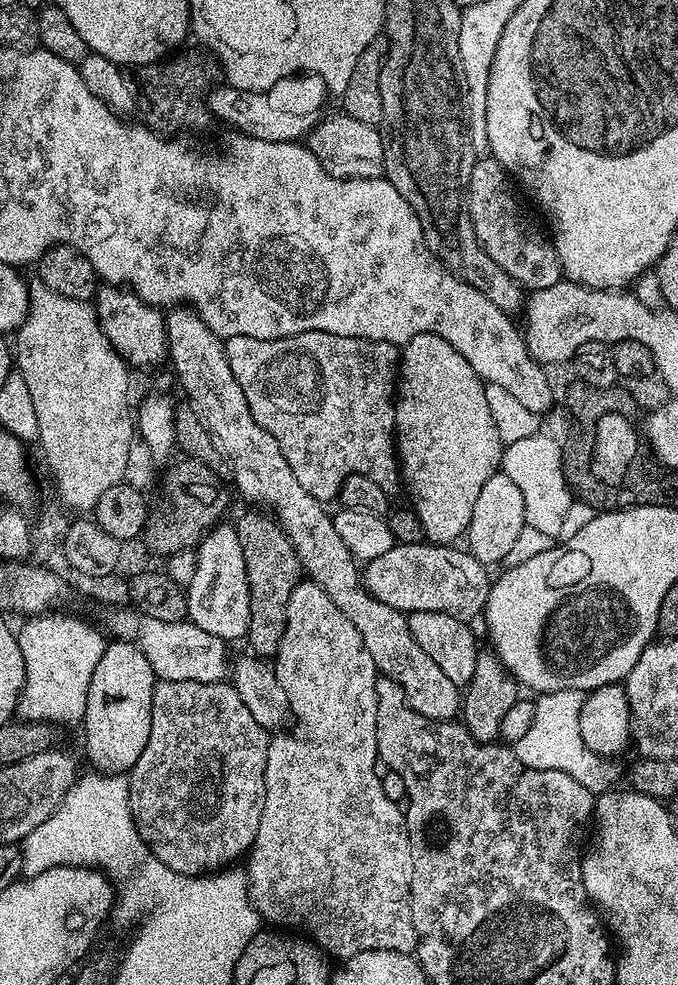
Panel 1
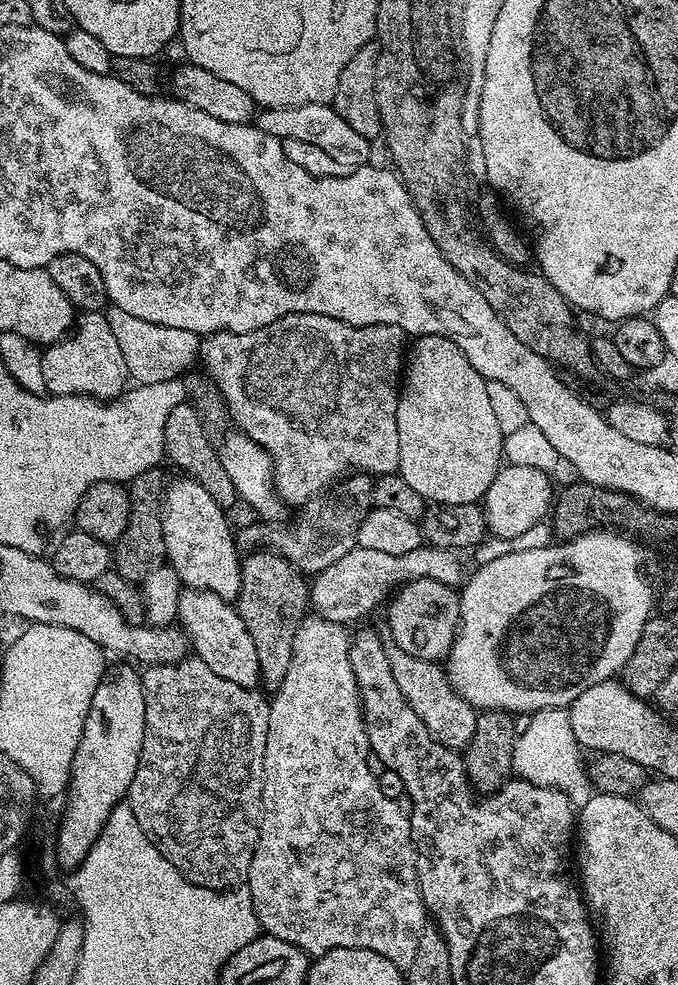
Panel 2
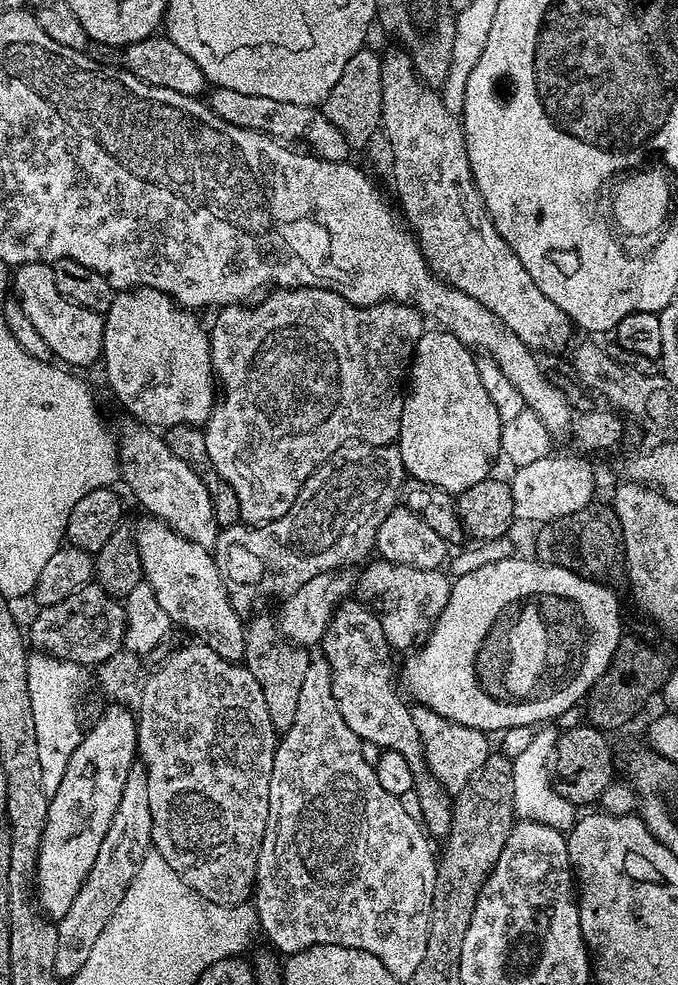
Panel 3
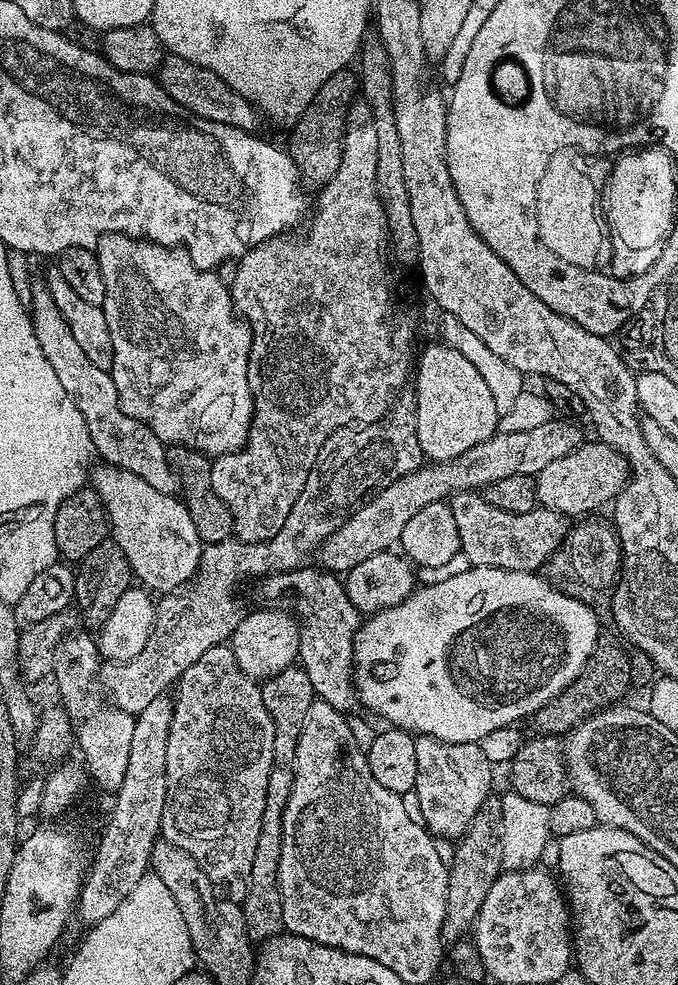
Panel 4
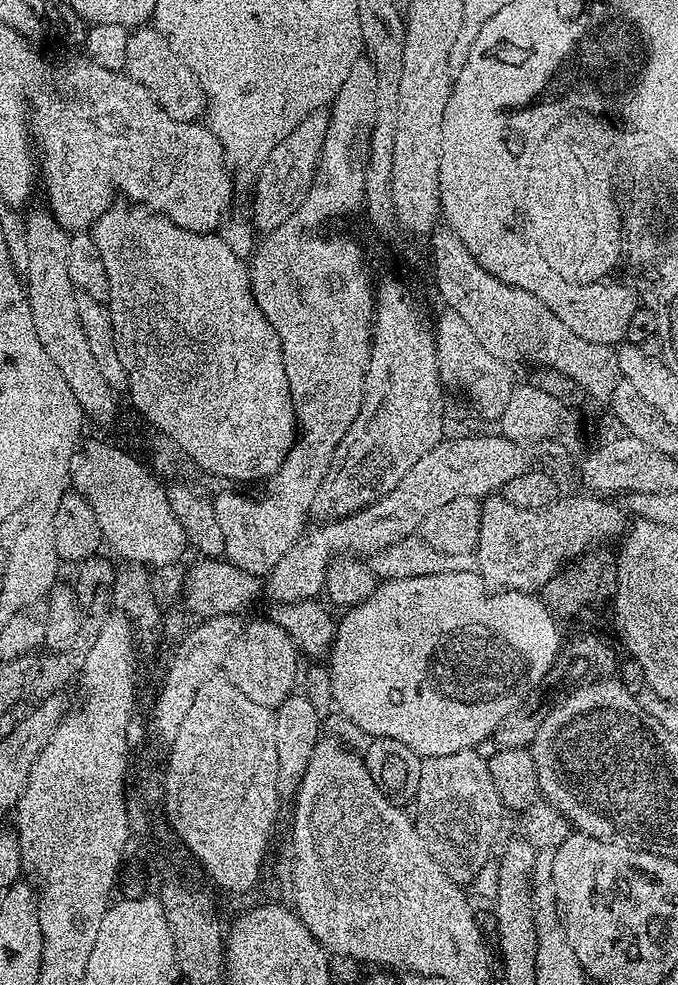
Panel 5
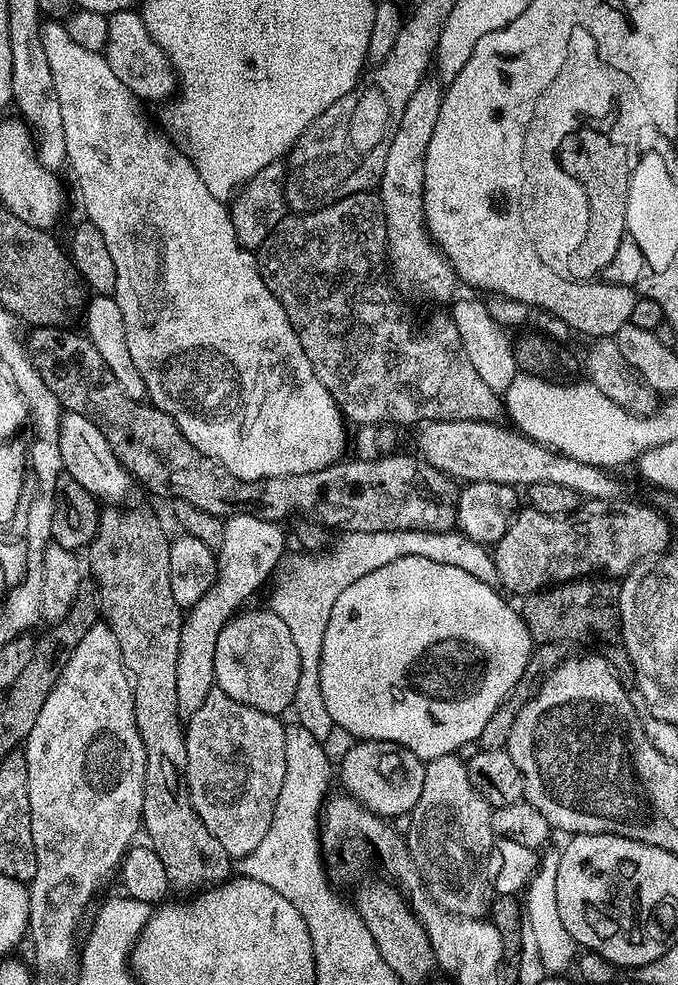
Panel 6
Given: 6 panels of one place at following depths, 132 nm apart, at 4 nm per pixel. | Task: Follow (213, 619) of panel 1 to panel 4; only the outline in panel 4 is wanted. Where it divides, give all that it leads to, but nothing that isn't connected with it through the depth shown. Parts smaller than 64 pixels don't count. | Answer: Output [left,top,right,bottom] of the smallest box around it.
[30,282,178,496]

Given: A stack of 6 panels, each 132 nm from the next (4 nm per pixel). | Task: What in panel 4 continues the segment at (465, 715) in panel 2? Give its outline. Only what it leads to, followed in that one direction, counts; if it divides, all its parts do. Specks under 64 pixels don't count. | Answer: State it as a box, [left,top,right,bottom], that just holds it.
[414,736,494,842]

